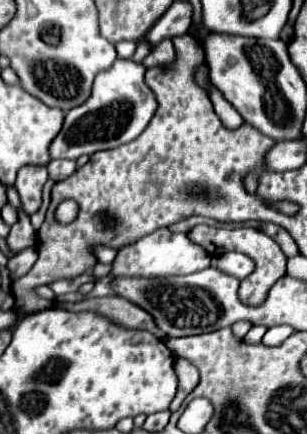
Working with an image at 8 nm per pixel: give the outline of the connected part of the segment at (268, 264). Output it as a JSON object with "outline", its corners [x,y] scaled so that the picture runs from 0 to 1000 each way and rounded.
{"outline":[[[642,518],[616,537],[616,546],[642,565],[655,565],[655,569],[681,569],[681,560],[694,560],[707,569],[707,578],[720,578],[720,583],[733,583],[733,578],[779,578],[779,583],[811,588],[831,601],[831,624],[805,643],[785,645],[775,671],[779,689],[792,698],[805,698],[805,703],[853,698],[866,689],[879,664],[932,631],[935,594],[922,578],[896,565],[896,555],[883,546],[857,541],[850,532],[831,532],[831,528],[694,528],[681,518]]]}

